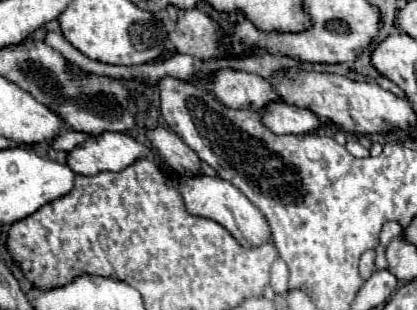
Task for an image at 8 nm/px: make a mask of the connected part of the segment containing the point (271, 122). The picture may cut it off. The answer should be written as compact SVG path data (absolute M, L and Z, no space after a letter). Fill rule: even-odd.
M284 101L278 103L274 111L262 111L262 113L264 113L266 127L270 127L270 131L278 135L282 133L308 135L308 133L322 131L324 127L328 127L328 123L322 121L318 115L314 115L310 109L288 105Z

